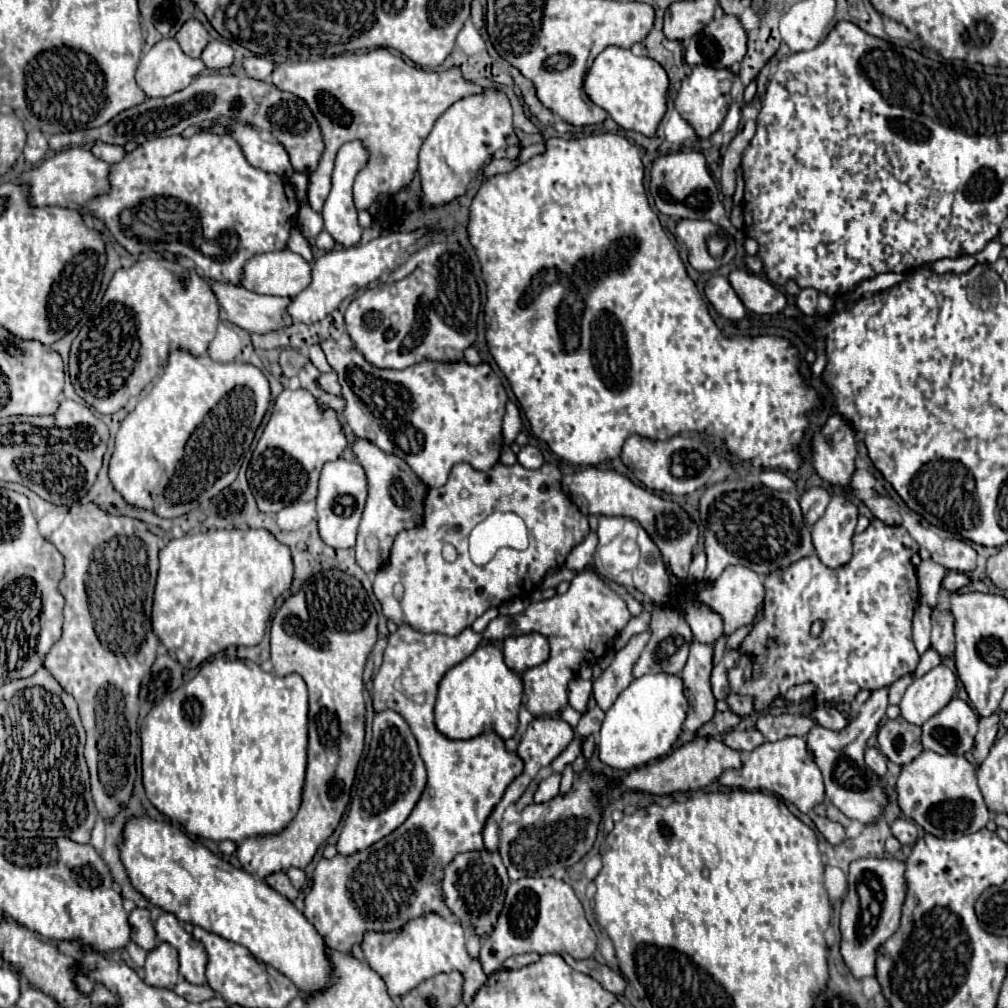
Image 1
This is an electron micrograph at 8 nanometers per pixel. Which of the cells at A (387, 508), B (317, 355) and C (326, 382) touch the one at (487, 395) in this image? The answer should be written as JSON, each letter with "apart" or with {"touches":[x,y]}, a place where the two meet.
{"A":{"touches":[395,455]},"B":{"touches":[325,357]},"C":{"touches":[339,382]}}

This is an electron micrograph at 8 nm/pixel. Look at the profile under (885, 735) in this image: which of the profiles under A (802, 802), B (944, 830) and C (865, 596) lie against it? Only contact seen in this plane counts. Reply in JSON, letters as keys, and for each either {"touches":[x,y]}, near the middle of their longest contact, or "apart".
{"A":"apart","B":{"touches":[912,759]},"C":"apart"}

